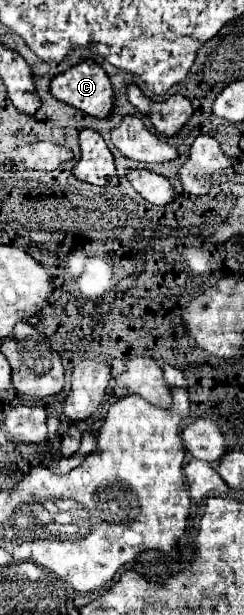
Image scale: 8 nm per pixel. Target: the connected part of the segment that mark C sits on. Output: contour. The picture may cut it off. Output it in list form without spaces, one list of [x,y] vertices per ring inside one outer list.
[[[84,60],[64,74],[52,78],[50,90],[58,100],[82,110],[84,114],[96,118],[112,116],[114,90],[102,66],[98,66],[94,60]]]

